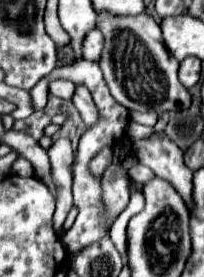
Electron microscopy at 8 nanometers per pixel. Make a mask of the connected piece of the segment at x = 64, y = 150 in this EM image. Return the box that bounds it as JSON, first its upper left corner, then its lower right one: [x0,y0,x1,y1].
[48,138,74,232]

